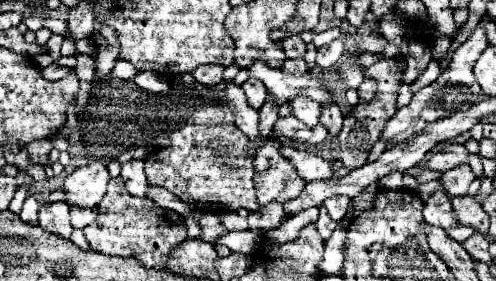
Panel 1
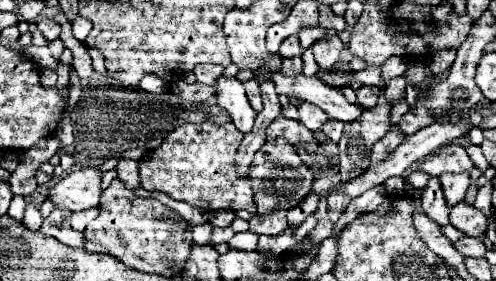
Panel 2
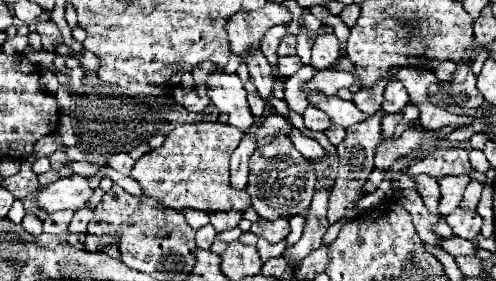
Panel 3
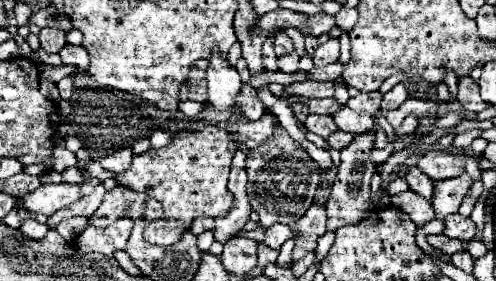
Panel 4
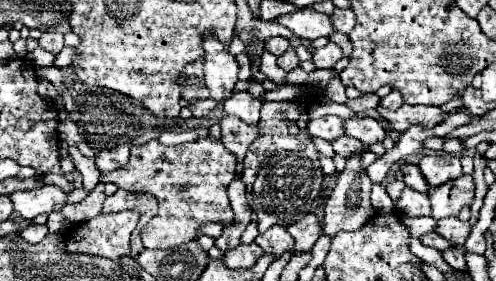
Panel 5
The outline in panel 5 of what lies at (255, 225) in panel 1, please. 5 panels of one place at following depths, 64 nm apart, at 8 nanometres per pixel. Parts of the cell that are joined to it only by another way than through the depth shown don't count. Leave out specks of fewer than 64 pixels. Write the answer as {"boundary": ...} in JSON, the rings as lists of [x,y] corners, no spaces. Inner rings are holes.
{"boundary":[[[272,226],[264,234],[258,234],[256,244],[260,244],[264,252],[272,254],[274,258],[280,258],[284,252],[294,252],[294,240],[284,226]]]}

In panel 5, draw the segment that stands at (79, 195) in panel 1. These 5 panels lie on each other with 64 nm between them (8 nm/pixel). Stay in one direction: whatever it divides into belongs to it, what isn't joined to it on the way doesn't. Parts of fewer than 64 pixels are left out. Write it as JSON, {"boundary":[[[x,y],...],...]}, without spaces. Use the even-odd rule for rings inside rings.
{"boundary":[[[40,186],[36,190],[18,190],[8,194],[14,204],[14,214],[22,220],[32,220],[38,214],[50,214],[54,204],[66,202],[68,194],[56,186]]]}

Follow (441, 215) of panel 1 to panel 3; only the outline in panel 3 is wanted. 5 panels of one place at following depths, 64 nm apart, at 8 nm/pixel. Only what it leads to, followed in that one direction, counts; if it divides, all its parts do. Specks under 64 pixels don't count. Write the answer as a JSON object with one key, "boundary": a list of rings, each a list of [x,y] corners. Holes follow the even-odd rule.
{"boundary":[[[418,174],[414,176],[414,182],[416,182],[416,192],[422,196],[426,208],[438,216],[438,200],[440,200],[438,180],[432,180],[432,176]]]}

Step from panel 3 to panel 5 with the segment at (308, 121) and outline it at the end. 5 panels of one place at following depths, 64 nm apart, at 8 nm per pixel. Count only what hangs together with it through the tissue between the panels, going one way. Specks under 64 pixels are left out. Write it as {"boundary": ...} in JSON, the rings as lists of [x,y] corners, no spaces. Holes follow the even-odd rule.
{"boundary":[[[322,116],[322,118],[308,122],[308,132],[312,136],[332,142],[332,140],[336,140],[336,136],[344,134],[344,120],[338,116]]]}

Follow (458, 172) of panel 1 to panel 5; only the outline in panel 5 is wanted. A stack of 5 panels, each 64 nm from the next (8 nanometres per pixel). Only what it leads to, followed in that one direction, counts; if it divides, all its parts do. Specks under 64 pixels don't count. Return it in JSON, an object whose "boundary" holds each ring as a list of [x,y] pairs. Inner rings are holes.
{"boundary":[[[460,176],[442,184],[440,188],[428,190],[430,198],[430,216],[434,220],[442,220],[448,216],[458,216],[464,206],[472,206],[474,200],[474,180],[472,176]]]}

